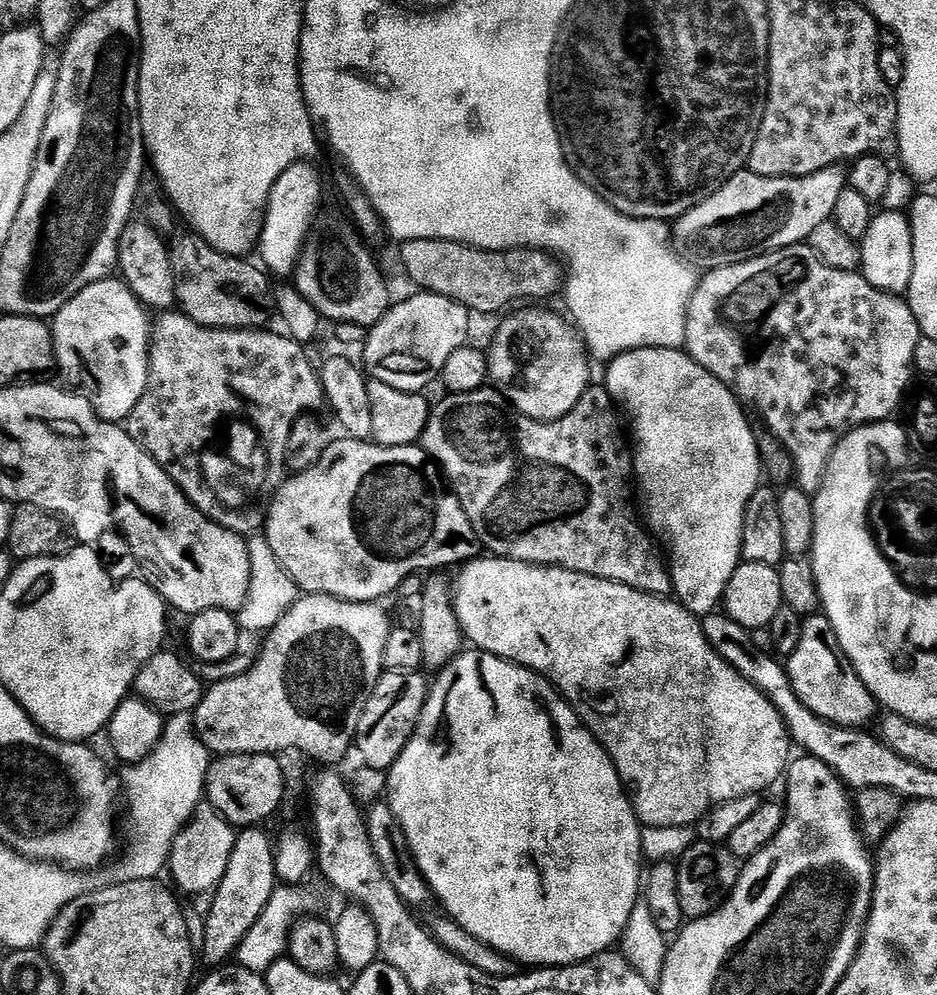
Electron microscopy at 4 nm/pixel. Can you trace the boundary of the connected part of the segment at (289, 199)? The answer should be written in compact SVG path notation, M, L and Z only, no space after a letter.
M299 160L294 166L282 170L282 178L274 182L270 190L268 206L264 209L264 225L260 231L259 263L273 277L291 277L304 249L304 243L312 233L312 225L321 215L320 203L324 200L324 180L318 169L308 160Z

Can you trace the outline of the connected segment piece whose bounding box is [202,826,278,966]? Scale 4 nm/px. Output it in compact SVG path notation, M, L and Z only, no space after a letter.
M253 826L243 829L237 835L234 854L230 854L230 866L226 866L226 874L222 882L211 893L212 905L209 906L208 917L204 920L204 956L202 952L203 963L205 960L206 963L212 964L208 966L227 965L237 955L240 943L244 941L246 934L250 934L254 922L258 922L262 910L266 910L270 898L276 893L278 879L275 868L274 840L271 840L263 832L264 830L263 827Z

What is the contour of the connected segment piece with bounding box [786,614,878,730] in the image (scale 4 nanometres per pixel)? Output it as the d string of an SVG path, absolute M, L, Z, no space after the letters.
M817 614L805 619L802 642L798 642L798 650L787 657L786 667L794 694L826 722L837 724L840 728L864 730L878 713L876 700L854 670L846 650L842 650L842 642L838 642L838 634L834 634L834 626L827 616Z

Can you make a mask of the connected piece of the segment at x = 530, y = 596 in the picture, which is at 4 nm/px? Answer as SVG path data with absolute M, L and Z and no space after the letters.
M477 558L461 567L460 581L455 581L454 588L454 603L456 606L456 613L458 614L458 622L460 629L464 632L464 639L473 649L489 652L494 654L499 660L509 660L511 664L520 664L523 668L529 668L532 672L537 672L539 676L544 676L552 685L556 687L557 692L564 697L565 700L571 704L573 710L577 712L581 720L584 721L586 727L596 735L596 741L608 751L608 756L614 762L614 766L618 770L621 782L624 783L625 789L630 793L632 807L636 810L636 819L640 821L641 825L650 828L662 827L689 827L700 823L700 819L710 811L712 805L721 804L722 802L730 802L734 798L742 798L743 796L755 796L757 794L764 794L764 791L775 782L776 779L783 777L787 773L790 757L794 752L794 745L788 734L788 727L784 725L782 714L778 714L778 710L774 706L774 702L770 702L770 698L766 698L766 694L762 694L762 690L758 690L748 681L745 676L738 674L738 670L734 670L734 666L730 666L730 662L726 662L719 654L710 646L710 642L704 633L704 625L697 617L693 616L683 604L677 602L672 598L665 598L662 596L651 596L645 592L634 590L625 584L619 584L613 580L603 580L602 578L594 578L590 574L582 574L574 570L566 570L565 568L550 568L542 564L523 564L517 560L501 560L499 558Z

